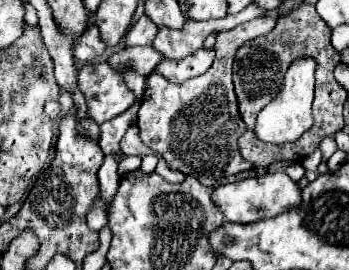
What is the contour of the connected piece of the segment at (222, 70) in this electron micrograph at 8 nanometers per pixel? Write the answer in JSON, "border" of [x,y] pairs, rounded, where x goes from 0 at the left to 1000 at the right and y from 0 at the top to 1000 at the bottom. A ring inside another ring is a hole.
{"border":[[[759,59],[685,89],[668,111],[628,119],[616,163],[616,230],[576,281],[559,281],[519,311],[496,311],[450,267],[433,267],[421,281],[421,326],[393,415],[398,504],[444,570],[473,585],[490,630],[559,652],[564,667],[576,667],[576,681],[616,689],[645,652],[668,652],[719,622],[719,607],[691,585],[679,548],[679,519],[685,504],[696,504],[708,467],[679,400],[662,252],[679,178],[713,148],[765,133],[788,104],[788,89],[794,67]]]}

